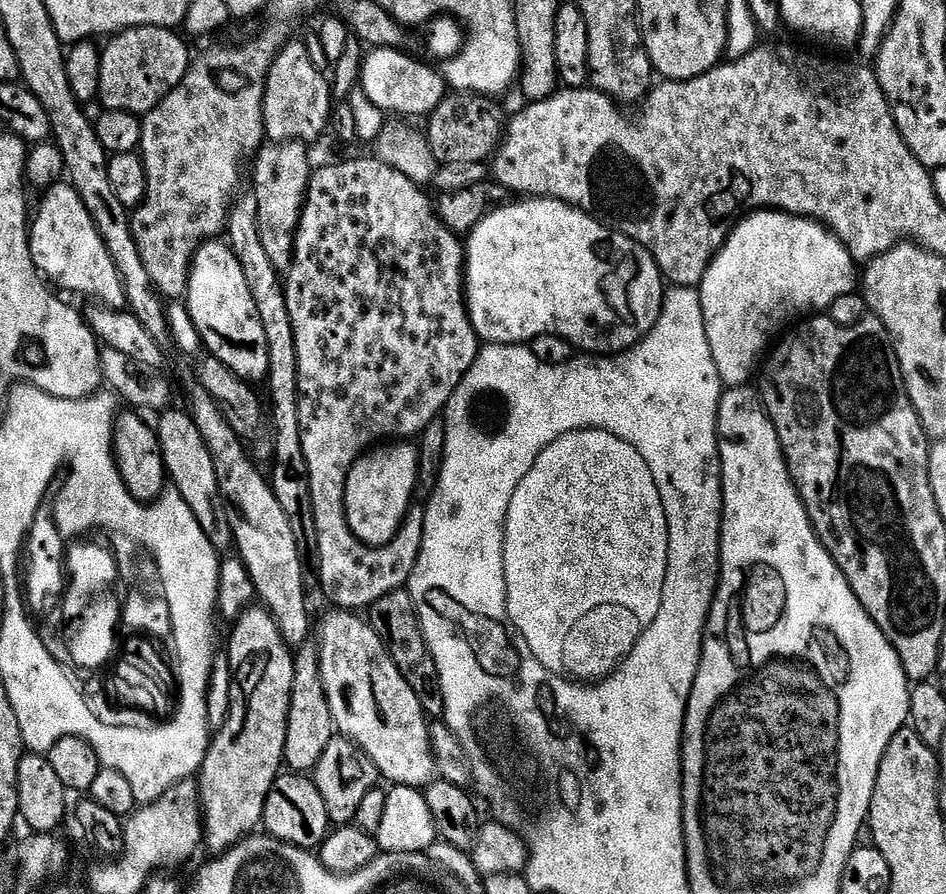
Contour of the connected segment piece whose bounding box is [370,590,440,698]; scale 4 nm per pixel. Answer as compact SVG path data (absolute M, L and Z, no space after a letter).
M408 590L391 592L389 596L372 605L370 615L373 616L371 619L381 638L388 645L388 652L394 658L398 670L404 675L406 682L410 682L412 689L421 698L428 698L438 692L440 671L432 656L432 647L428 644L428 637L425 636L424 628L420 624L420 613L416 611L413 593Z

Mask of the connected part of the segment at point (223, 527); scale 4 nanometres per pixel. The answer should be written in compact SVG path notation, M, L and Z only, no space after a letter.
M169 411L163 417L168 433L163 433L162 451L171 483L174 488L176 484L177 490L180 491L177 492L179 499L186 501L190 510L194 510L194 516L198 518L205 532L209 534L227 533L232 526L232 512L228 501L224 498L224 493L220 490L220 479L216 473L214 458L191 415L184 413L183 416L182 413L176 411Z

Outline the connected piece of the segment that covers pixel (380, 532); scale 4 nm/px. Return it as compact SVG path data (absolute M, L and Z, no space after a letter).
M388 442L383 446L373 447L364 453L352 466L346 477L346 519L352 532L364 544L372 548L387 548L401 535L400 527L412 508L412 499L416 496L416 483L420 480L420 452L412 442Z

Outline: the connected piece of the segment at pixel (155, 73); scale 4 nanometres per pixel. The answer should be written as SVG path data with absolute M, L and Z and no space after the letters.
M127 28L125 32L113 35L108 42L108 49L105 47L102 52L98 84L100 80L103 107L109 112L133 112L143 118L163 104L165 98L188 77L190 70L178 72L174 60L160 58L160 46L156 48L152 28Z

